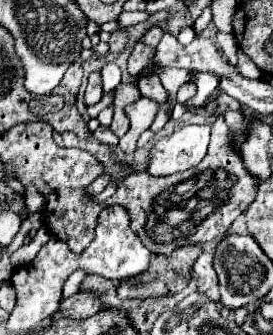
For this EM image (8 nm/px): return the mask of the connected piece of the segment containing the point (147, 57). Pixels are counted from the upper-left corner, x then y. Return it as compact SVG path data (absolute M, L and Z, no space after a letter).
M138 39L134 51L132 51L130 57L128 57L128 73L130 73L132 77L140 75L140 71L142 71L144 67L152 65L154 53L156 53L154 47L146 47L146 45L142 43L142 39Z

